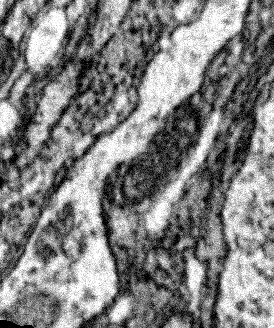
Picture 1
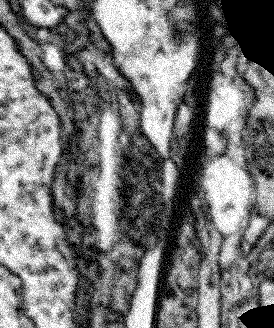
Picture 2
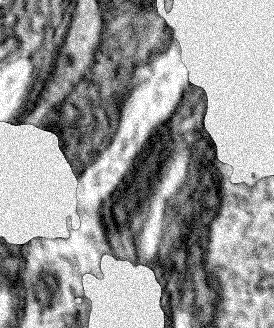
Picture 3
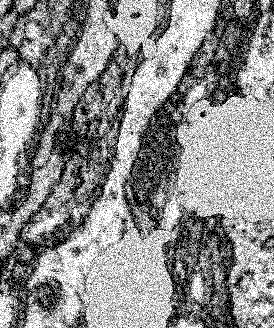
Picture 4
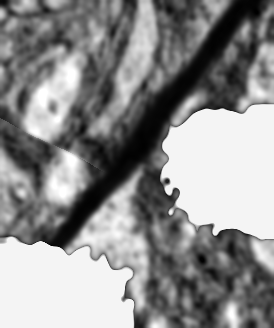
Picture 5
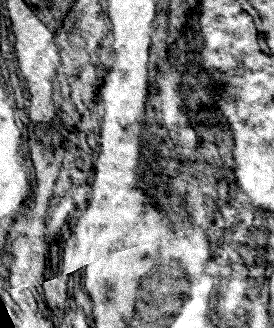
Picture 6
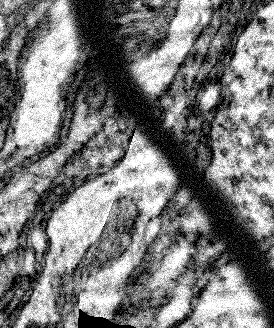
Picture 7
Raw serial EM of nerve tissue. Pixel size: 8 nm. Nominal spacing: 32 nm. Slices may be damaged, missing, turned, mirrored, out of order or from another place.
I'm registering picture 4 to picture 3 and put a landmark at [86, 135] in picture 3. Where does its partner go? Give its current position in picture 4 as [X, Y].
[93, 141]

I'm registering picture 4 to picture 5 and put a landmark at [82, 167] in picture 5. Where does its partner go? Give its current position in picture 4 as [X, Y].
[21, 157]

